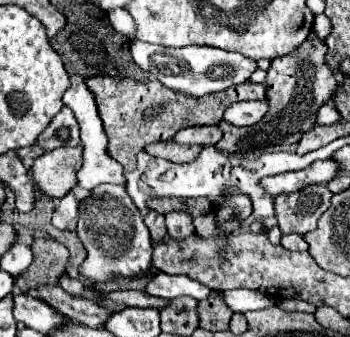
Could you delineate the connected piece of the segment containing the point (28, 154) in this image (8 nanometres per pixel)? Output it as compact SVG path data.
M38 144L28 146L28 148L20 148L20 150L16 150L18 158L20 158L20 160L24 160L24 162L32 162L32 160L36 160L42 152L44 152L44 150L42 150Z

